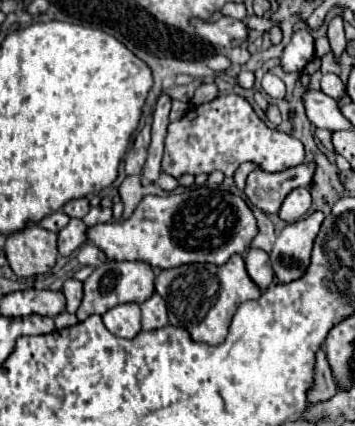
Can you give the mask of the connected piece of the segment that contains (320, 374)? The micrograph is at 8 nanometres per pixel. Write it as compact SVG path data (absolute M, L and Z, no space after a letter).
M318 348L316 366L314 366L314 384L306 394L308 402L310 404L322 402L322 400L330 398L330 394L334 394L334 390L336 390L336 382L332 376L332 368L326 360L326 352L324 352L324 348Z

